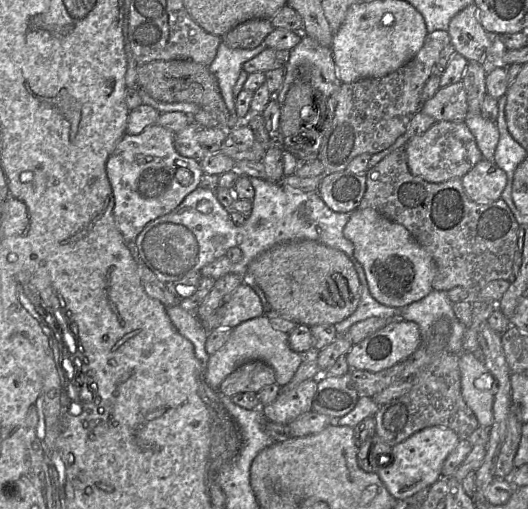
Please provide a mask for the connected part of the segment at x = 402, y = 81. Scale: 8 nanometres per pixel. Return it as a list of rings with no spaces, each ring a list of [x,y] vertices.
[[[445,30],[428,33],[424,45],[416,56],[398,70],[379,78],[365,78],[352,83],[343,83],[337,96],[334,117],[323,124],[325,135],[322,139],[318,158],[323,163],[325,173],[345,171],[350,162],[361,154],[376,154],[390,147],[399,136],[403,135],[414,115],[422,109],[422,89],[432,75],[432,68],[441,51],[450,43],[450,35]]]

